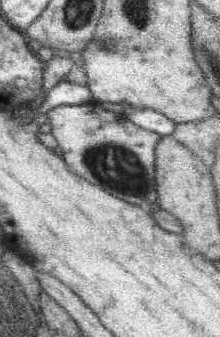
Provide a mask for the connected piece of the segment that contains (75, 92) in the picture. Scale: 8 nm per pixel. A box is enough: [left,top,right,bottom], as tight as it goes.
[34,80,94,115]

